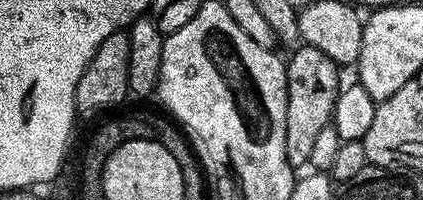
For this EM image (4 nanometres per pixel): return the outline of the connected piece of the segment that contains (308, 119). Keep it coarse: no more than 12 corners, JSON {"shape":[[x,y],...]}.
{"shape":[[300,47],[286,65],[286,158],[331,127],[339,65]]}

